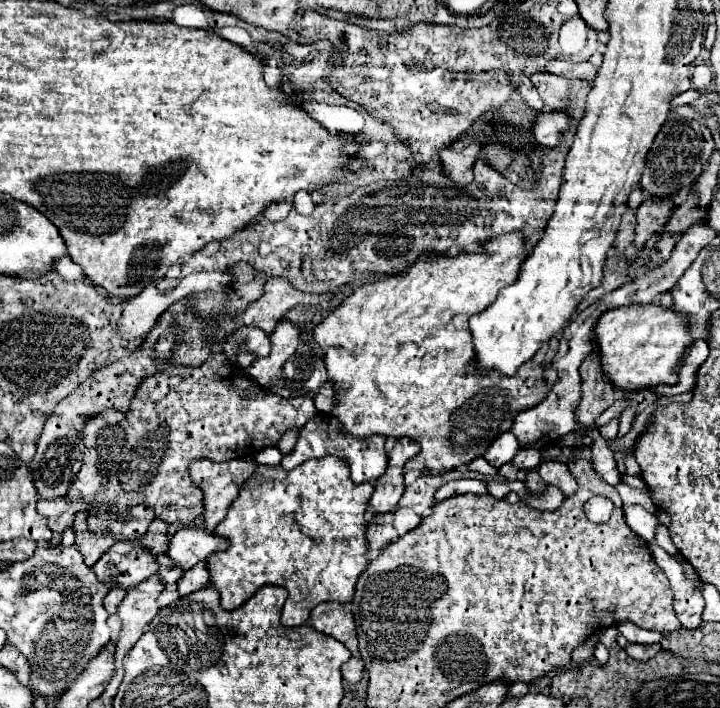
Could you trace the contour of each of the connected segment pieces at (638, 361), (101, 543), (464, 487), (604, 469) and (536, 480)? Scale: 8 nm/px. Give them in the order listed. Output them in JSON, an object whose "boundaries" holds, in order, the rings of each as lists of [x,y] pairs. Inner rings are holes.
{"boundaries":[[[[642,304],[642,306],[624,306],[624,308],[620,306],[604,312],[594,326],[594,340],[592,340],[592,346],[598,348],[604,376],[608,378],[614,390],[620,390],[624,394],[646,390],[658,384],[676,384],[678,382],[676,364],[682,360],[690,344],[692,338],[688,338],[684,318],[676,318],[674,310],[662,310],[660,304]]],[[[78,512],[74,518],[74,540],[76,540],[76,548],[80,550],[80,554],[84,556],[84,564],[92,566],[98,562],[98,558],[114,544],[112,536],[102,536],[102,538],[94,538],[88,530],[86,530],[86,514]]],[[[462,478],[462,480],[452,480],[444,486],[438,488],[438,492],[434,494],[436,502],[452,498],[456,494],[488,494],[488,488],[484,482],[480,480],[470,480],[470,478]]],[[[592,430],[588,432],[592,438],[594,438],[594,446],[596,446],[596,454],[594,454],[594,470],[598,472],[598,476],[610,484],[610,486],[618,486],[622,482],[622,474],[618,472],[616,468],[616,462],[614,462],[614,454],[610,452],[606,440],[600,436],[598,430]]],[[[530,470],[530,472],[528,472],[525,484],[526,488],[528,488],[530,492],[542,492],[542,490],[546,488],[546,484],[542,482],[542,478],[538,476],[538,472],[536,472],[536,470]]]]}

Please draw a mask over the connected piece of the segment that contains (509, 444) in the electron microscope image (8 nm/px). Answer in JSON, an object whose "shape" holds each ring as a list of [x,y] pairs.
{"shape":[[[508,432],[508,434],[500,434],[500,438],[496,438],[496,442],[492,442],[492,446],[484,452],[484,458],[492,466],[500,468],[502,464],[512,462],[516,452],[518,452],[518,440],[512,432]]]}

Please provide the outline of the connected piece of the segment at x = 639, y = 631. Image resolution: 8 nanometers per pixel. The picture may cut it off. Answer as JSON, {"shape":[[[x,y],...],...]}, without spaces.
{"shape":[[[620,624],[618,626],[620,634],[630,642],[630,644],[658,644],[666,638],[664,632],[654,632],[654,630],[644,630],[644,628],[636,628],[630,624]]]}

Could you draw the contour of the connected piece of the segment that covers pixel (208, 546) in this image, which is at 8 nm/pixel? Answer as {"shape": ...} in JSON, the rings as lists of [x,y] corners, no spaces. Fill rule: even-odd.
{"shape":[[[184,528],[178,530],[170,542],[168,542],[168,556],[172,558],[176,568],[182,568],[182,572],[188,572],[192,566],[196,566],[202,560],[208,560],[216,550],[226,550],[228,544],[222,538],[216,538],[214,534],[208,534],[206,530],[196,528]]]}

